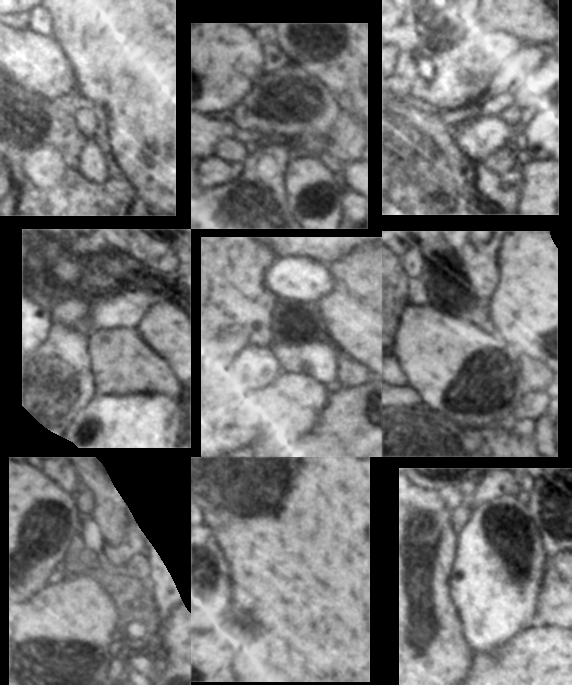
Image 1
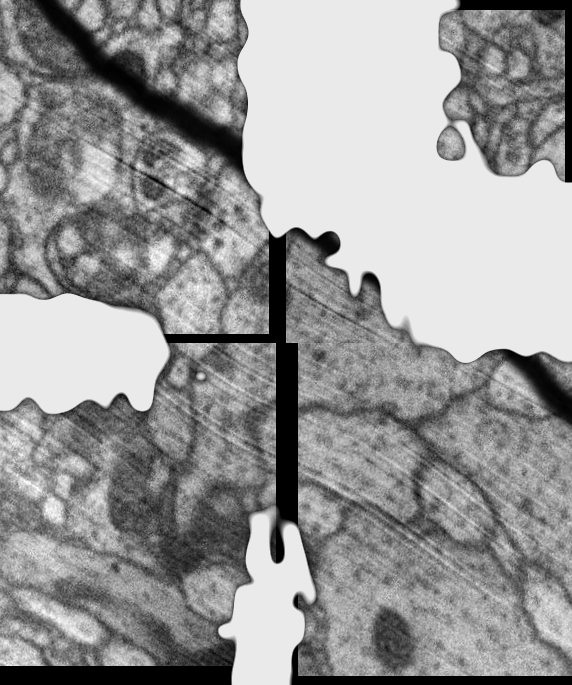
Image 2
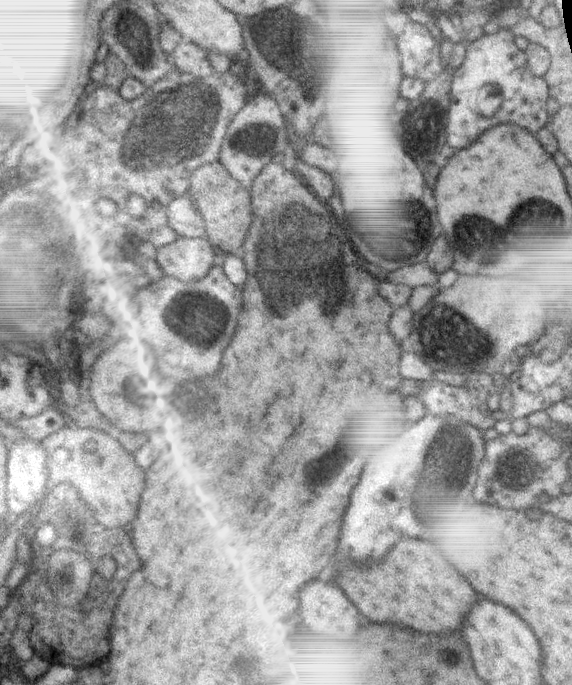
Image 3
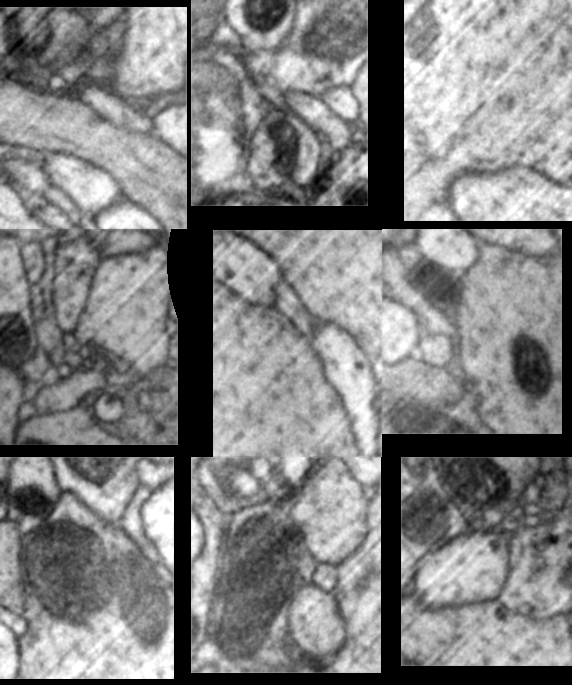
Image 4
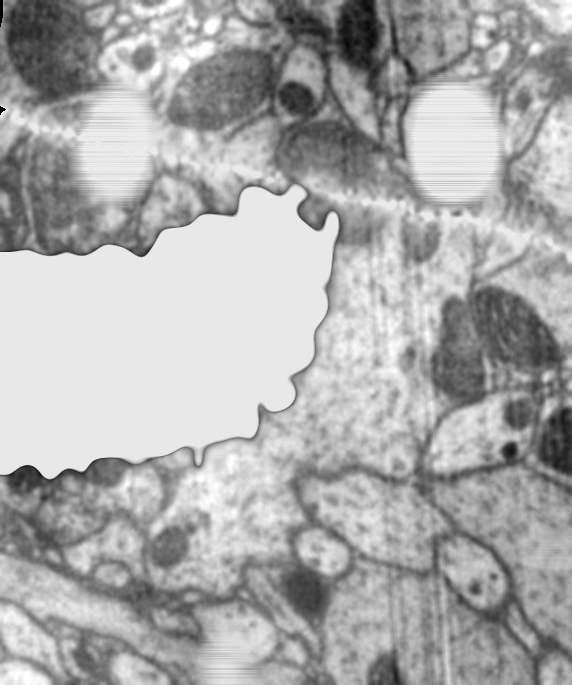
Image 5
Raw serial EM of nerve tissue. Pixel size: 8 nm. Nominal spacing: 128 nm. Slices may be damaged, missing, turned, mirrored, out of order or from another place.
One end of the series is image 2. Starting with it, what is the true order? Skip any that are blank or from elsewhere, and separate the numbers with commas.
2, 4, 5, 1, 3

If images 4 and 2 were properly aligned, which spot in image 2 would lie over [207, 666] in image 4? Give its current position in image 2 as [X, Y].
[52, 448]

